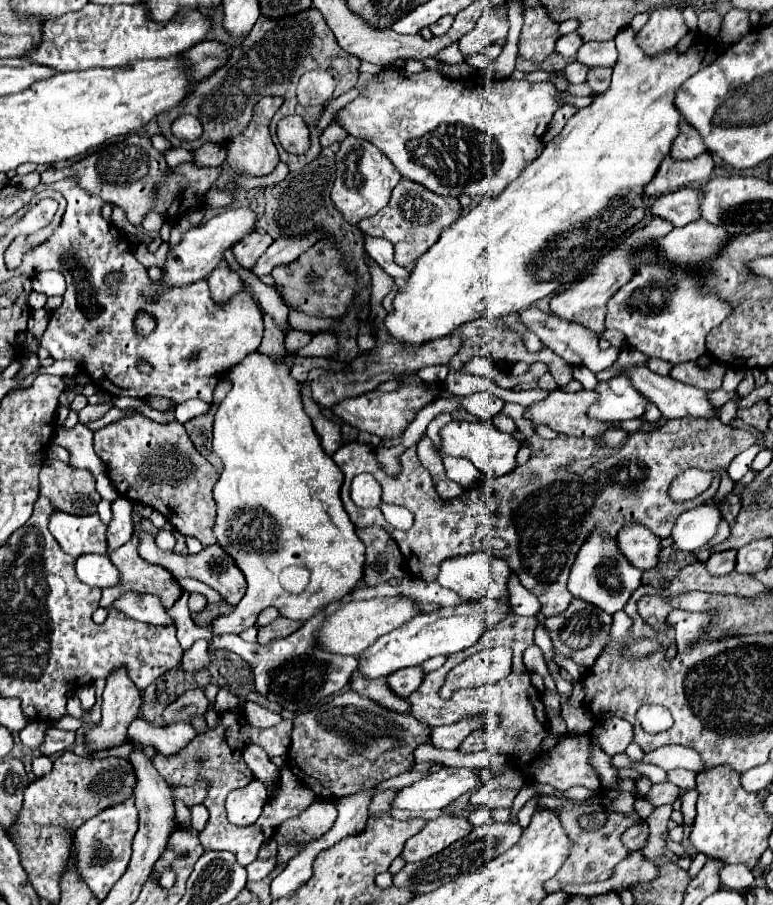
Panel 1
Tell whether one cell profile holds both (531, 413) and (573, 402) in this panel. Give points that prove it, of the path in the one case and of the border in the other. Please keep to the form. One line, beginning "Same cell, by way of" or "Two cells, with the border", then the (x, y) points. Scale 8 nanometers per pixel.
Same cell, by way of (566, 399)

